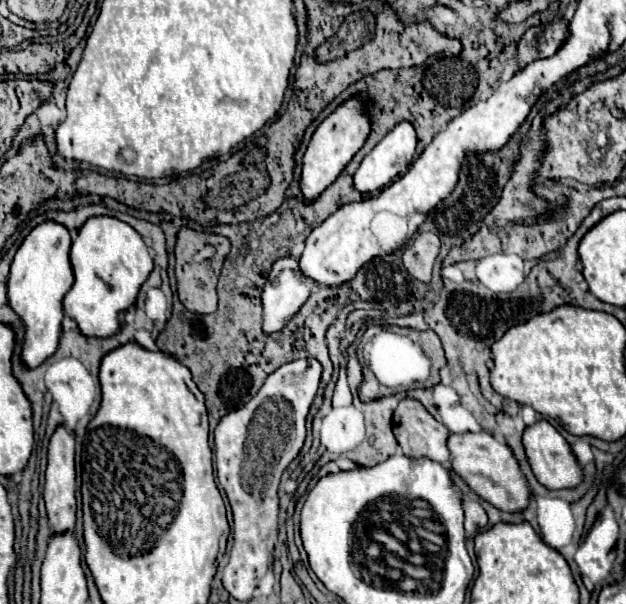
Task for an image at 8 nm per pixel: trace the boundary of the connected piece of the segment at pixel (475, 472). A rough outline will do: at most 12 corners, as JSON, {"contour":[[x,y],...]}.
{"contour":[[492,434],[448,436],[450,468],[492,506],[516,512],[530,488]]}

